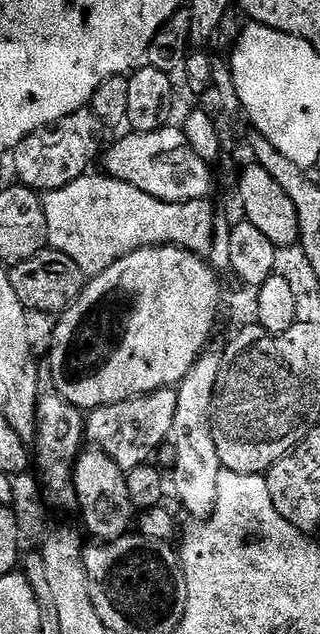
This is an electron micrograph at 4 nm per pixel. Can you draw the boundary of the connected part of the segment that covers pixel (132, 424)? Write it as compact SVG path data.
M162 387L135 399L95 407L85 416L84 435L95 448L103 451L124 472L149 464L156 452L169 440L172 421L176 418L177 390Z

